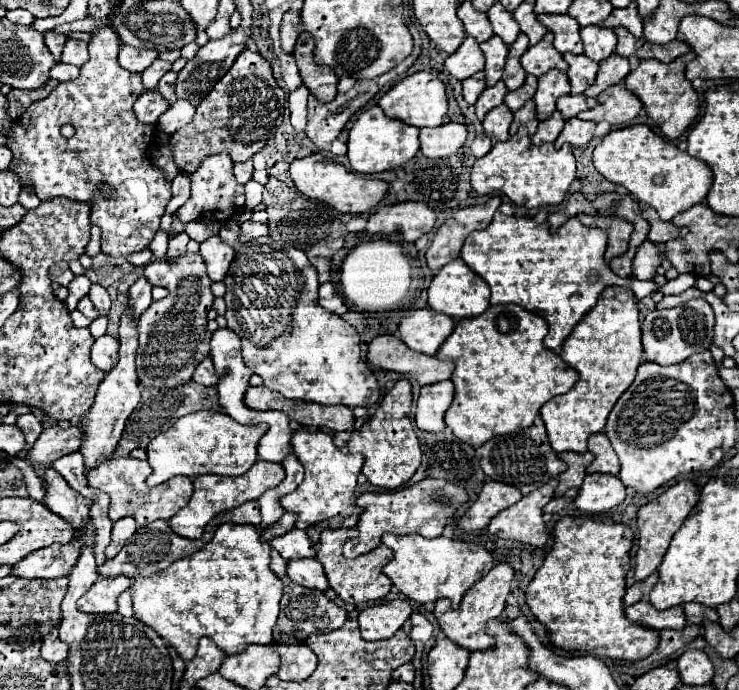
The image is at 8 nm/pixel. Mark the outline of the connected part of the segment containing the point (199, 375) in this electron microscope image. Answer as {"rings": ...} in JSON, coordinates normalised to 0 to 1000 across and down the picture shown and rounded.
{"rings":[[[283,516],[264,533],[261,551],[269,554],[269,557],[275,557],[275,559],[291,559],[294,557],[294,542],[288,536],[288,528],[286,528]]]}

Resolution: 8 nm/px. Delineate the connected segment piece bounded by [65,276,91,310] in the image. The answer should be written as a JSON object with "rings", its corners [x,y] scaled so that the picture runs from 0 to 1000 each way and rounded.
{"rings":[[[101,400],[101,406],[93,412],[93,432],[88,435],[91,449],[101,449],[104,438],[107,438],[112,429],[118,429],[120,414],[123,414],[123,406],[120,406],[118,400]]]}

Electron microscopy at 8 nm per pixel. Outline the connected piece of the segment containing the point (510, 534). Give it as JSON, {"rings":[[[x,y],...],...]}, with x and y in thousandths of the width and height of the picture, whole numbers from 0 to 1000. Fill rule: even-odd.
{"rings":[[[746,693],[721,716],[708,719],[700,730],[675,742],[659,762],[659,768],[683,783],[700,783],[719,791],[735,791],[740,786],[740,765],[735,757],[735,733],[748,722],[754,696]]]}

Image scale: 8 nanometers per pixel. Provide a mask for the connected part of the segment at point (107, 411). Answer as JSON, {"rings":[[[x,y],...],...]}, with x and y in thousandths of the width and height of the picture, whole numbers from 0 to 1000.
{"rings":[[[166,452],[164,470],[161,470],[161,522],[158,528],[142,542],[139,554],[134,557],[131,574],[126,580],[126,588],[120,597],[110,603],[99,603],[96,614],[112,623],[112,641],[107,655],[112,658],[112,672],[115,681],[123,681],[150,664],[153,652],[158,649],[158,641],[164,638],[169,612],[175,600],[185,591],[191,580],[191,565],[188,565],[188,551],[183,539],[183,507],[185,507],[185,472],[180,467],[180,458],[175,452]]]}

